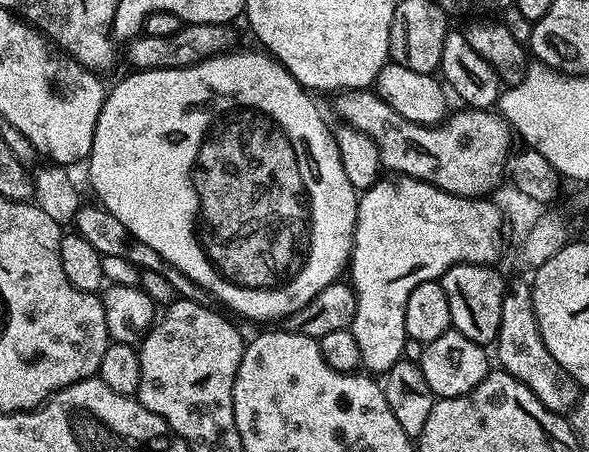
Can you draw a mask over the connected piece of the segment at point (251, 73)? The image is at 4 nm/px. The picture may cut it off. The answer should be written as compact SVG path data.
M244 49L241 53L236 52L225 51L217 53L216 56L207 57L206 60L200 61L196 65L187 65L184 69L146 69L129 72L130 75L125 81L120 81L113 89L111 86L107 90L104 106L98 115L98 123L94 131L92 156L88 158L86 168L88 168L88 177L92 180L92 189L96 192L95 200L103 205L105 209L109 209L124 224L125 230L135 240L150 243L150 247L154 247L154 251L158 251L158 255L162 255L162 259L174 263L174 267L178 267L178 271L182 271L190 279L194 279L194 283L206 287L206 291L214 294L221 306L229 305L234 312L241 313L244 317L254 317L258 321L272 321L275 317L277 319L288 317L294 311L298 311L298 307L306 307L306 303L310 303L310 299L314 299L314 295L318 295L318 291L322 291L322 287L330 287L335 281L341 280L342 274L340 272L343 269L345 272L352 256L352 240L356 234L358 190L351 185L350 180L346 177L345 168L342 167L342 160L339 158L338 147L333 137L333 130L324 122L324 117L320 114L319 107L316 106L315 99L317 100L317 98L303 85L298 84L294 79L294 75L290 75L290 71L286 71L286 67L282 67L279 61L267 52L259 51L260 53L255 53L252 49Z

